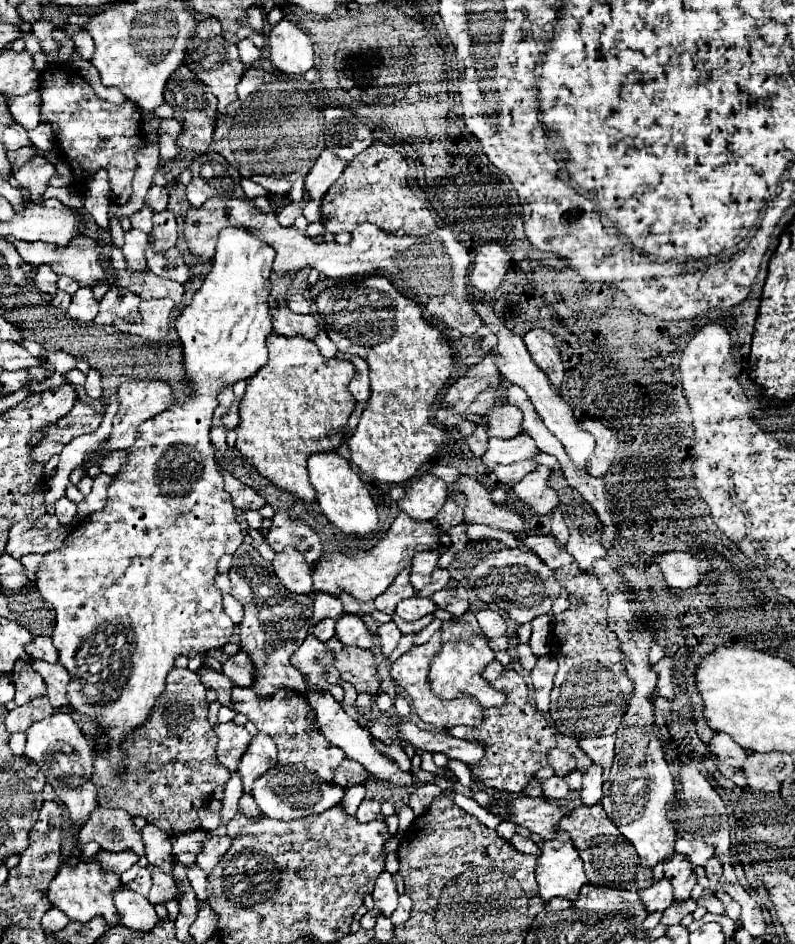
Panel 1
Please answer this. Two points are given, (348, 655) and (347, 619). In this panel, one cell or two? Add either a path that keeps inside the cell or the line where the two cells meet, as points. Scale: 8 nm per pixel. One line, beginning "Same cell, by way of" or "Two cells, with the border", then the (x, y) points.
Two cells, with the border (335, 637), (346, 646), (357, 646), (358, 648), (363, 648), (366, 650), (376, 652)

